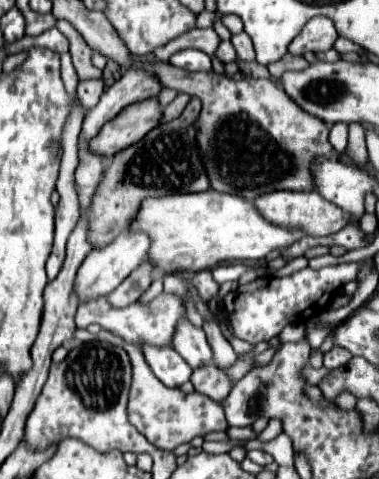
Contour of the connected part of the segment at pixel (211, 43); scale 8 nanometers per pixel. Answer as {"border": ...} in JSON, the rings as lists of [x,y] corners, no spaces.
{"border":[[[194,27],[194,29],[186,31],[184,35],[180,35],[178,39],[170,41],[168,45],[160,47],[160,49],[154,53],[154,57],[156,57],[158,61],[164,61],[164,63],[166,63],[172,53],[176,53],[176,51],[180,51],[180,49],[186,49],[186,47],[192,47],[192,49],[200,49],[200,51],[208,53],[208,55],[212,57],[214,71],[224,73],[224,69],[222,69],[224,65],[214,57],[214,51],[216,51],[218,43],[220,43],[220,37],[216,35],[216,31],[214,31],[212,27],[208,27],[208,29],[196,29],[196,27]]]}

